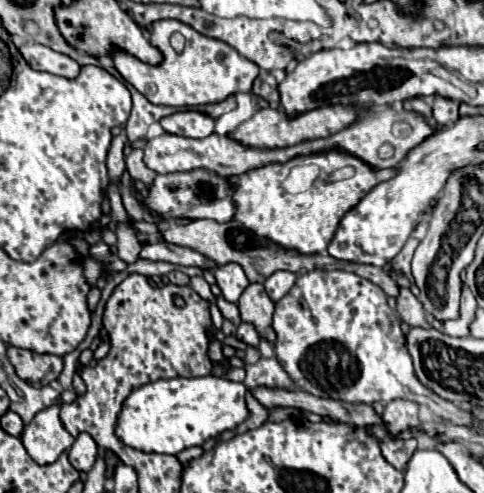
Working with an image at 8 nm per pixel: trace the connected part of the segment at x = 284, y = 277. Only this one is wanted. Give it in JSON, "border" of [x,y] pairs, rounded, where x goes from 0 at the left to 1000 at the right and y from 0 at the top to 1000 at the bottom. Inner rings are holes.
{"border":[[[566,552],[566,560],[558,560],[545,572],[545,584],[550,584],[558,609],[574,613],[587,596],[595,596],[595,588],[607,580],[607,572],[612,572],[607,552]]]}

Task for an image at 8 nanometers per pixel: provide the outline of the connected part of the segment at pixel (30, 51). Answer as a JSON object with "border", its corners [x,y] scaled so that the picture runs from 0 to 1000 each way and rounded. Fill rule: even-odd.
{"border":[[[50,89],[41,93],[41,105],[70,142],[91,142],[132,158],[157,158],[165,146],[165,134],[157,122],[107,97],[95,97],[87,89]]]}

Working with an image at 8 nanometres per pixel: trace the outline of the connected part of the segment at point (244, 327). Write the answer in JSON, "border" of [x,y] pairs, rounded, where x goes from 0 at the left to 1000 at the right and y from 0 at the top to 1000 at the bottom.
{"border":[[[500,653],[500,657],[492,661],[492,673],[488,673],[488,682],[492,682],[496,690],[504,690],[508,698],[517,698],[517,702],[533,702],[533,694],[537,694],[537,686],[533,686],[533,673],[529,673],[525,657],[512,657],[512,653]]]}

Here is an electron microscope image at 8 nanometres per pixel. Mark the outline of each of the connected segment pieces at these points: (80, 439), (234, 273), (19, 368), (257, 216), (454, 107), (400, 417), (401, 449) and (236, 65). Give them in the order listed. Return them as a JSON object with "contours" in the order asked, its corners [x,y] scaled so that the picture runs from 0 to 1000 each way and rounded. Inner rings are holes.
{"contours":[[[[161,880],[153,888],[153,901],[140,909],[140,933],[157,953],[182,957],[198,933],[202,905],[190,892],[186,880]]],[[[483,531],[450,540],[442,548],[442,560],[446,560],[446,576],[459,588],[459,600],[471,613],[488,613],[496,604],[496,596],[504,592],[504,584],[517,576],[508,556],[504,556],[504,548]]],[[[17,702],[12,722],[21,738],[33,746],[33,759],[74,787],[103,779],[128,755],[124,722],[79,718],[79,714],[62,714],[50,706],[29,706],[29,702]]],[[[686,300],[682,308],[649,308],[640,316],[612,316],[607,325],[595,329],[550,333],[541,341],[504,349],[500,357],[471,357],[467,365],[483,373],[483,418],[488,418],[483,446],[500,450],[508,462],[521,462],[533,479],[550,479],[591,503],[612,503],[628,515],[665,515],[678,503],[707,438],[723,422],[731,422],[777,373],[806,365],[818,353],[822,341],[773,349],[764,333],[748,333],[748,325],[740,325],[736,316],[715,316],[715,308],[698,308],[698,300]],[[603,329],[653,333],[661,341],[661,357],[636,389],[595,394],[591,385],[579,381],[579,369],[595,357]],[[707,337],[731,337],[736,353],[719,365],[682,369],[682,353]]],[[[901,195],[897,199],[897,239],[905,252],[930,252],[938,243],[946,243],[946,207],[917,199],[917,195]]],[[[810,811],[798,819],[789,848],[806,880],[822,880],[843,868],[860,868],[868,860],[864,819],[847,811]]],[[[843,888],[843,892],[791,892],[789,925],[818,949],[818,953],[835,953],[847,925],[860,913],[860,892]]],[[[322,41],[310,57],[310,85],[335,105],[335,126],[314,134],[281,114],[269,114],[264,105],[236,101],[227,110],[240,142],[252,150],[260,166],[269,166],[285,187],[293,187],[310,207],[339,211],[339,215],[409,215],[421,207],[455,207],[471,191],[488,187],[517,187],[521,166],[533,154],[537,138],[500,118],[479,93],[471,93],[459,81],[430,77],[388,49],[376,49],[372,41]],[[370,65],[384,77],[384,93],[376,105],[360,105],[351,93],[351,75]]]]}

